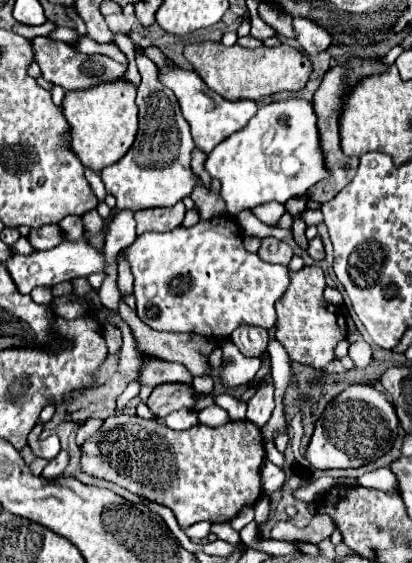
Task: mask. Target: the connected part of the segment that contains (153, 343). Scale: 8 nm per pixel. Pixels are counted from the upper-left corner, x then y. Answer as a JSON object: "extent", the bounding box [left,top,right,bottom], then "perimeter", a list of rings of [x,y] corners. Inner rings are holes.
{"extent":[119,302,218,376],"perimeter":[[[121,302],[119,306],[121,318],[129,324],[133,338],[135,338],[135,346],[137,352],[145,358],[157,358],[157,360],[165,360],[165,362],[181,362],[193,376],[203,376],[209,374],[209,364],[205,360],[205,356],[215,350],[218,345],[215,340],[209,340],[205,336],[189,336],[189,334],[171,334],[171,332],[157,332],[153,328],[149,328],[147,324],[141,324],[141,318],[137,316],[137,312],[133,312],[133,308],[129,308],[127,304]]]}

